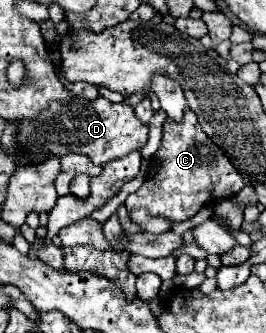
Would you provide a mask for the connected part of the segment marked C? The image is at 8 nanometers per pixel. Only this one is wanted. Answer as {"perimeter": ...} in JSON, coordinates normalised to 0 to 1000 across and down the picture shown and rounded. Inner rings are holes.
{"perimeter":[[[714,330],[677,366],[617,366],[617,408],[586,456],[586,498],[564,511],[564,535],[545,538],[526,571],[481,589],[474,631],[496,637],[541,625],[564,649],[617,649],[647,655],[647,667],[684,667],[722,655],[767,619],[805,619],[842,595],[887,589],[910,565],[910,529],[865,492],[850,462],[767,402],[737,342]]]}

